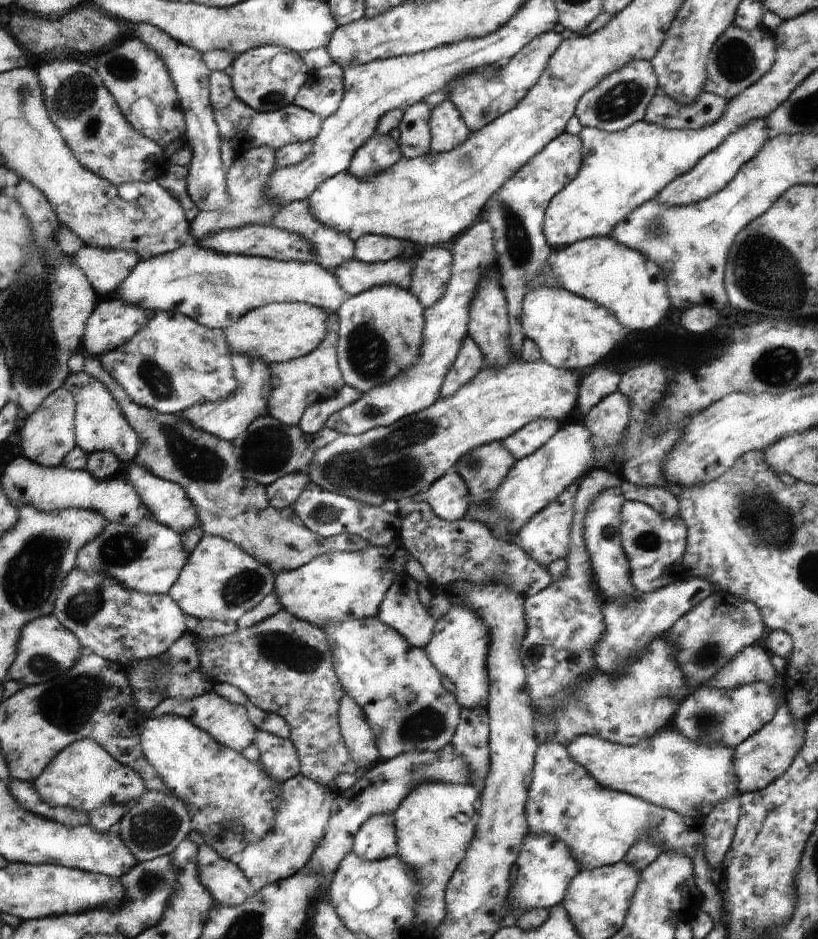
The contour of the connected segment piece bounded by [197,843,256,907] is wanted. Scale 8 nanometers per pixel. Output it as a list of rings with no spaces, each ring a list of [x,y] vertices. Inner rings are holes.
[[[206,843],[198,846],[198,850],[197,868],[201,883],[218,904],[238,906],[253,898],[256,892],[237,860],[226,860]]]

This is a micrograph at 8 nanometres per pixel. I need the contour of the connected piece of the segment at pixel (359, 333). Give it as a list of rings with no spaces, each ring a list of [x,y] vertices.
[[[396,285],[372,287],[351,295],[342,303],[336,312],[339,316],[337,356],[346,386],[333,399],[319,399],[309,404],[298,424],[300,430],[306,434],[316,434],[334,412],[354,404],[374,387],[389,383],[414,367],[424,344],[424,310],[417,296]]]

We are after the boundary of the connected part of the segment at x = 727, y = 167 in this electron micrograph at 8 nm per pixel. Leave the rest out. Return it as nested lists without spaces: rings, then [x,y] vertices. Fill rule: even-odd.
[[[756,119],[748,123],[742,130],[733,132],[720,147],[710,151],[708,155],[698,162],[697,166],[684,175],[677,176],[668,186],[658,194],[656,202],[668,207],[684,207],[700,203],[709,196],[716,195],[728,186],[744,164],[752,160],[761,148],[768,142],[769,129],[767,119]]]

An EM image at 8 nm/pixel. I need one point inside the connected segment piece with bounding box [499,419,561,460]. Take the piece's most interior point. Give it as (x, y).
(534, 435)

